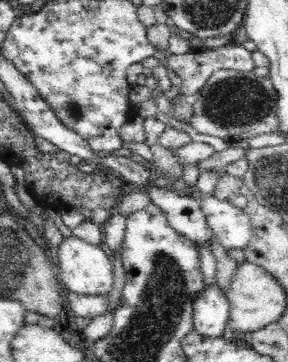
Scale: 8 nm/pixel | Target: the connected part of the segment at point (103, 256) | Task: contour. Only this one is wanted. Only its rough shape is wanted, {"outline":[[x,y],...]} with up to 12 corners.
{"outline":[[73,235],[54,252],[65,292],[108,295],[113,262]]}

